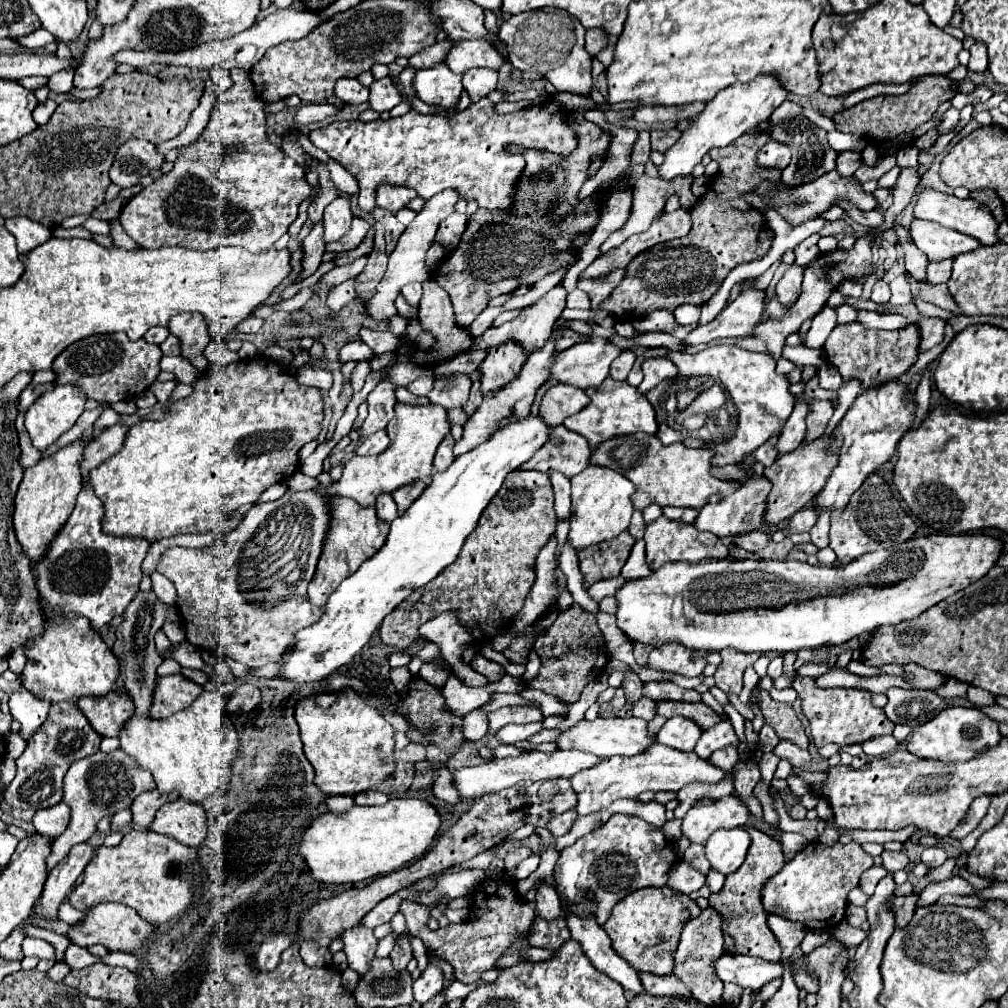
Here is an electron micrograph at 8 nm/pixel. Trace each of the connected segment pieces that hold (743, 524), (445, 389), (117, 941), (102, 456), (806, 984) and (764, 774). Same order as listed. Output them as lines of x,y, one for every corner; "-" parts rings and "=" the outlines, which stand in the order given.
754,477
752,481
744,481
742,487
736,493
728,495
726,499
722,499
722,501
710,499
710,503
704,505
702,511
698,513
694,525
696,525
698,531
714,533
724,543
732,543
732,539
736,535
746,533
746,531
756,531
756,529
762,527
762,515
766,513
766,495
768,495
768,491
770,491
770,481
768,479
=
444,375
444,377
436,377
434,381
434,389
428,395
428,399
436,405
442,405
444,409
454,409
454,407
462,407
468,399
468,391
472,387
472,381
468,375
=
100,903
100,905
92,907
90,911
86,911
86,917
84,917
82,925
78,927
78,923
74,923
66,937
71,943
83,947
100,943
100,945
104,945
108,951
140,953
140,949
144,947
146,939
148,939
154,931
156,931
156,927
150,925
150,923
146,923
144,919
140,919
138,913
136,913
134,909
130,909
128,905
120,905
120,903
=
116,423
108,427
102,435
92,439
92,443
86,447
84,461
82,461
82,473
88,477
88,473
98,467
102,461
114,457
114,451
118,451
124,445
128,427
122,423
=
798,968
794,974
794,979
799,989
804,989
808,993
816,993
818,991
818,981
806,970
=
772,752
765,753
762,756
762,759
758,765
761,773
761,779
764,783
766,783
766,785
770,785
770,783
772,783
773,775
779,761
780,758

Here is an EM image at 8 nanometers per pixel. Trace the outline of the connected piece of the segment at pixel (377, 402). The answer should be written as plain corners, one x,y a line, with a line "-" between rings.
384,381
380,383
370,395
368,395
368,417
362,425
362,435
360,443
364,443
372,433
386,429
388,421
394,417
394,405
396,405
396,395
394,395
394,385

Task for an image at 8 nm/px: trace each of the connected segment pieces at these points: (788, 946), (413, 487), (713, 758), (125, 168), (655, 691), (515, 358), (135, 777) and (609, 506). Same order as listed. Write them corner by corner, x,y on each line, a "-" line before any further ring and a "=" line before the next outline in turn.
768,915
768,927
772,929
772,933
776,935
776,939
782,947
782,961
786,965
790,965
790,955
800,945
800,941
804,939
806,927
800,923
782,919
782,917
774,917
774,915
=
414,481
414,483
408,483
408,485
400,487
398,491
394,491
392,497
394,497
396,505
398,505
398,511
404,513
410,507
410,503
414,503
414,499
420,497
420,493
424,491
424,487
426,487
424,481
=
724,747
724,749
718,749
710,755
710,763
714,763
714,767
730,773
734,769
734,765
738,763
738,749
736,747
=
130,139
118,149
110,169
110,179
120,187
132,187
142,175
148,175
150,169
160,167
162,161
164,157
156,153
152,143
146,139
=
652,681
652,683
644,683
644,695
654,699
654,701
662,701
662,699
674,699
674,701
700,701
700,693
694,689
680,689
674,683
666,683
666,681
=
506,343
498,347
490,347
484,363
480,365
482,371
482,395
486,397
488,391
498,391
522,371
522,363
526,363
524,351
516,343
=
98,751
82,761
72,763
72,767
64,777
64,797
62,797
62,801
72,809
72,815
68,829
54,839
52,853
48,857
48,867
52,869
58,861
62,861
68,855
70,847
86,843
96,833
96,825
100,819
104,819
106,815
114,815
122,809
128,809
140,793
152,789
156,789
152,775
146,769
140,769
138,763
124,751
114,753
=
588,465
580,475
574,475
572,515
570,515
570,533
568,533
570,545
576,551
580,551
584,547
614,539
622,531
626,531
634,511
630,501
632,493
634,493
634,483
630,483
630,479
626,479
622,473
608,467

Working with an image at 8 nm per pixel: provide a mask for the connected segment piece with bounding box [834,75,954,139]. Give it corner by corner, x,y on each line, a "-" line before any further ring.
924,75
916,81
912,81
912,89
904,95
882,95
874,99
866,99
850,109
844,109
834,115
836,129
842,133
858,133
866,135
870,139
874,137
884,137
884,133
892,139
900,133
912,131
920,123
926,123
934,111
940,107
940,103
950,99
950,93
954,93
954,81
948,79
946,75

